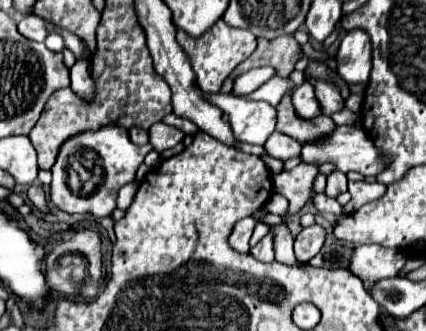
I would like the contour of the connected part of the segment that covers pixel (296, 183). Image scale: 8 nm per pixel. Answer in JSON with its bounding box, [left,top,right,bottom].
[272,163,318,223]

